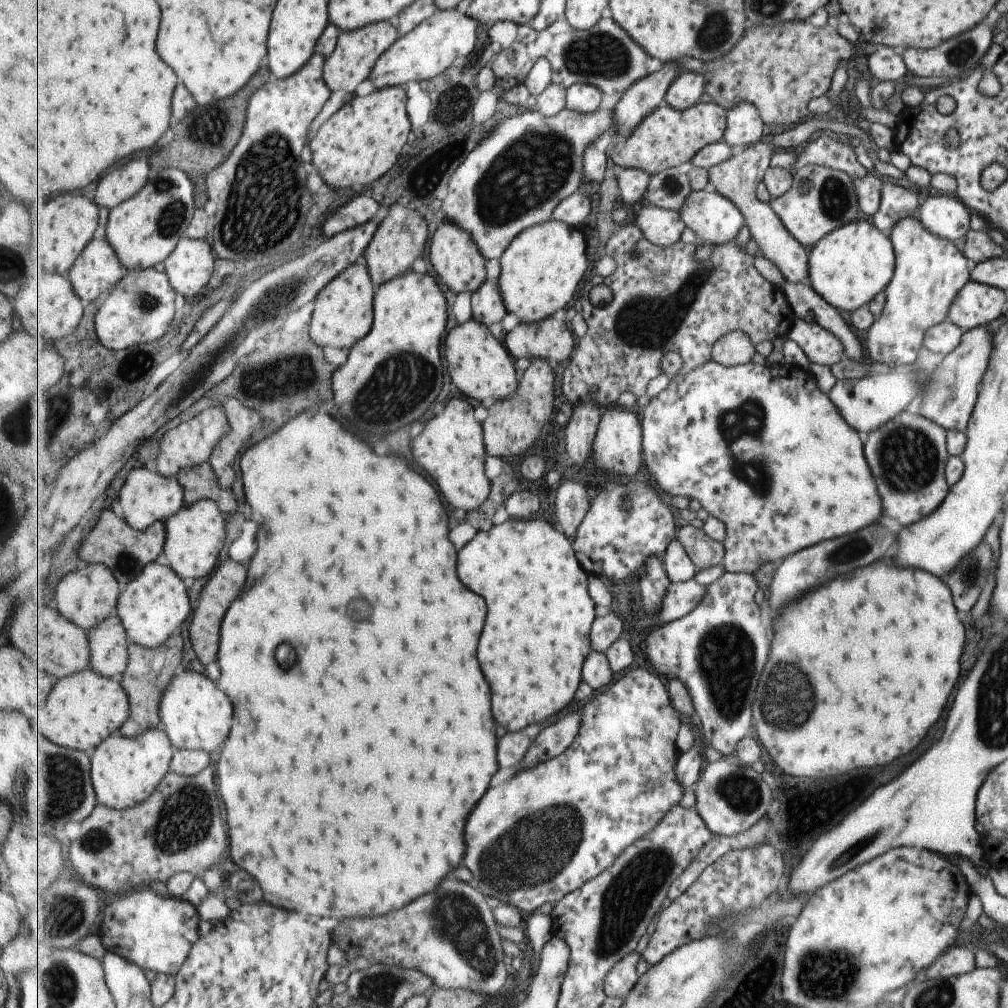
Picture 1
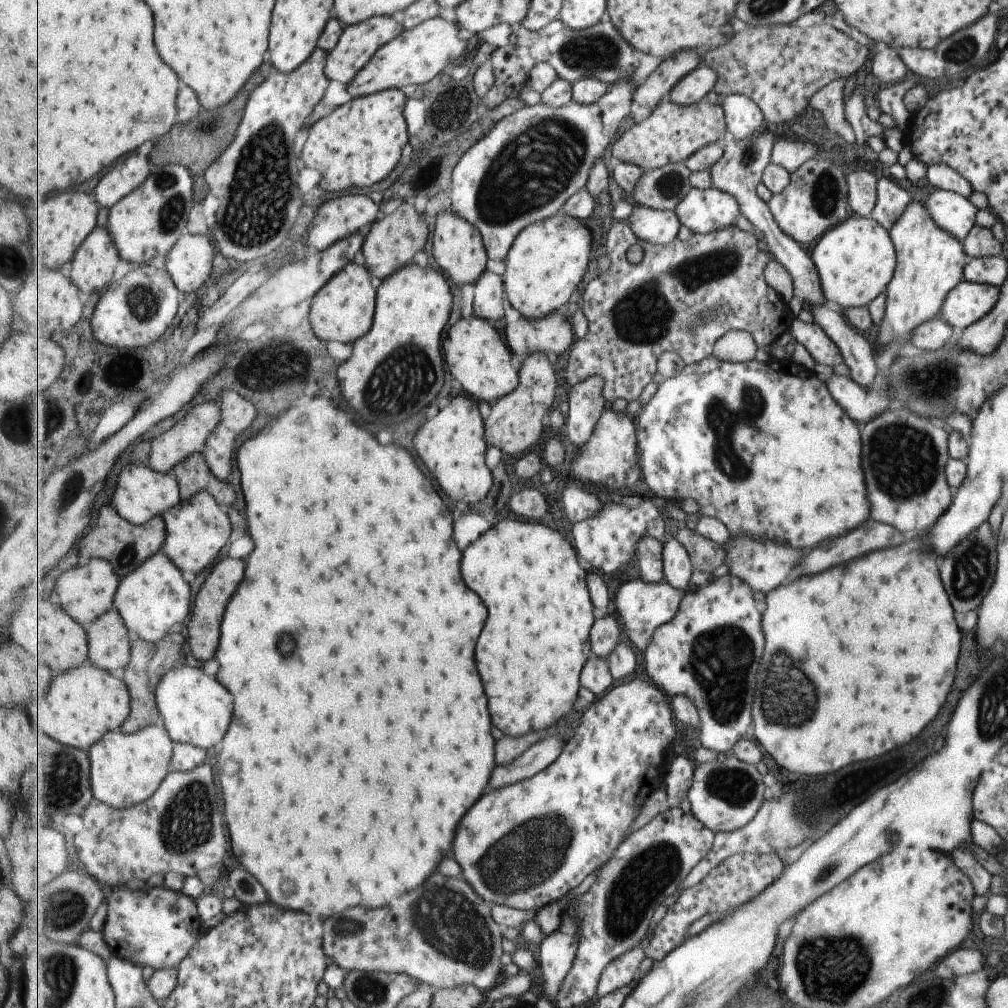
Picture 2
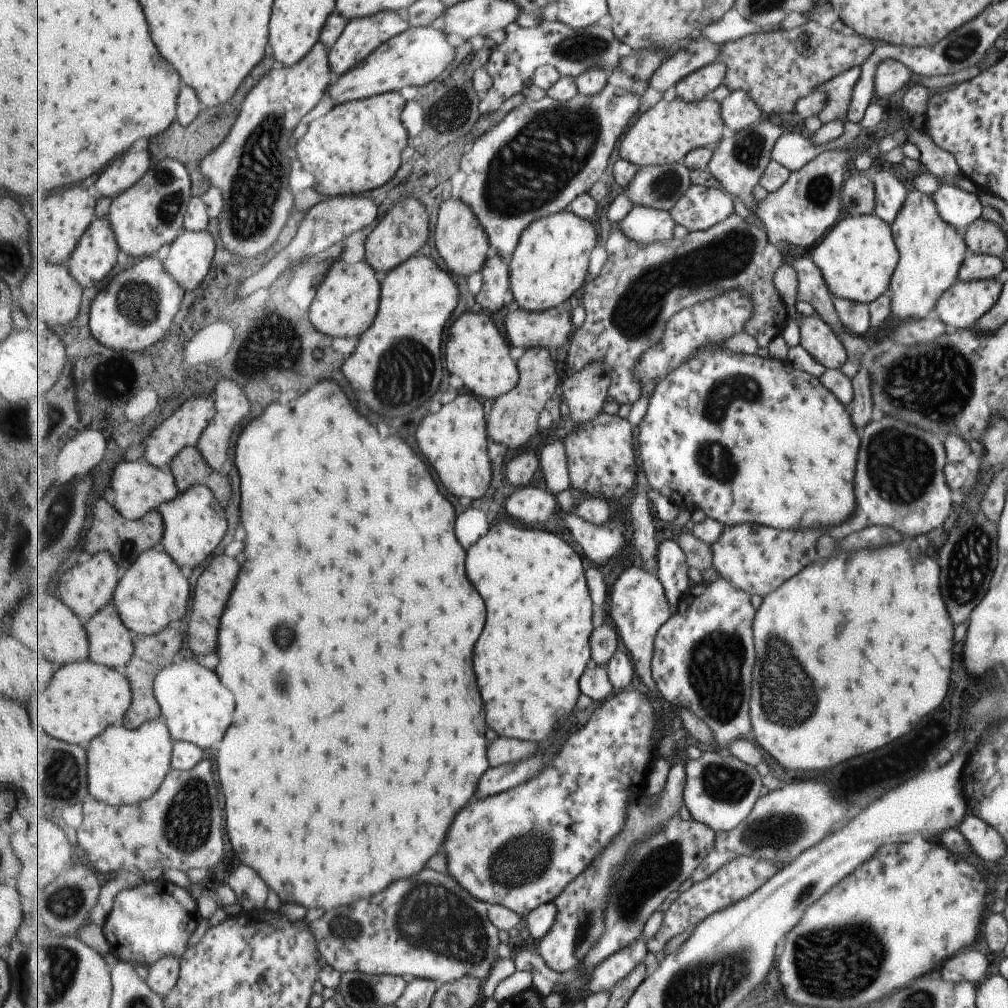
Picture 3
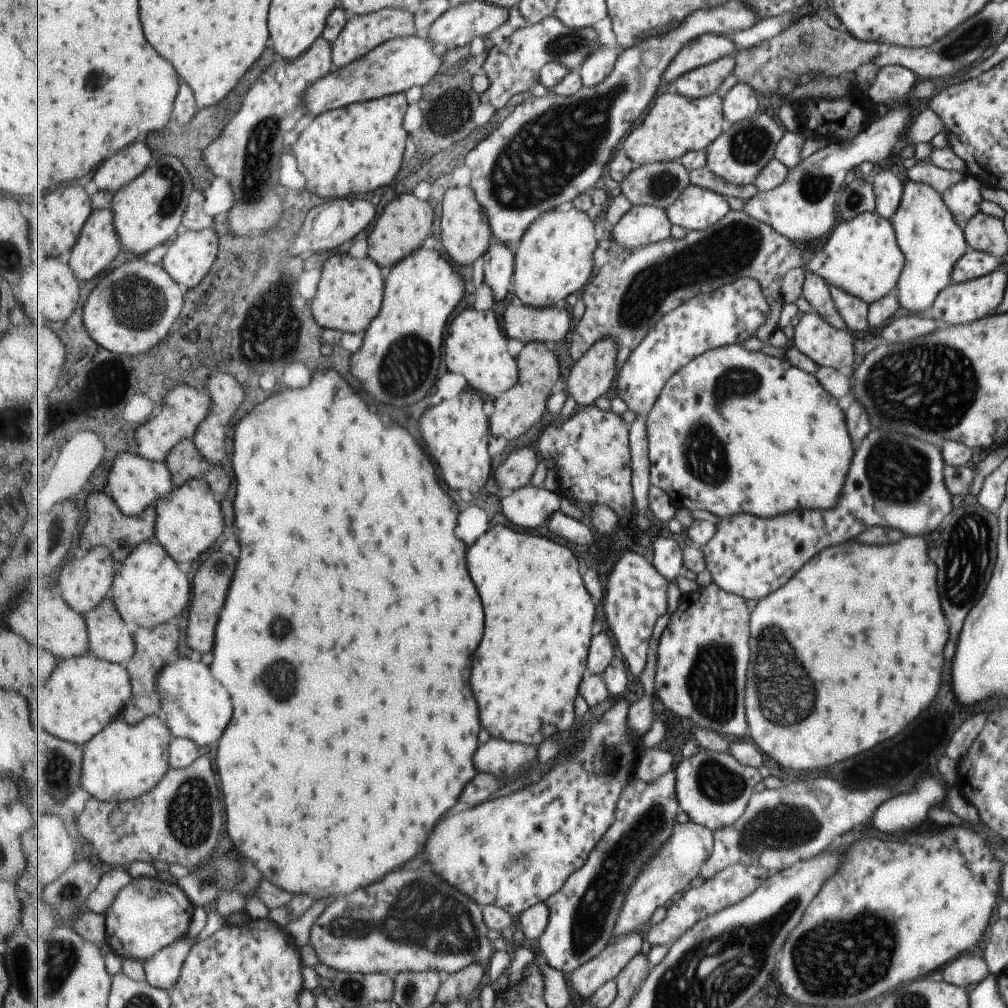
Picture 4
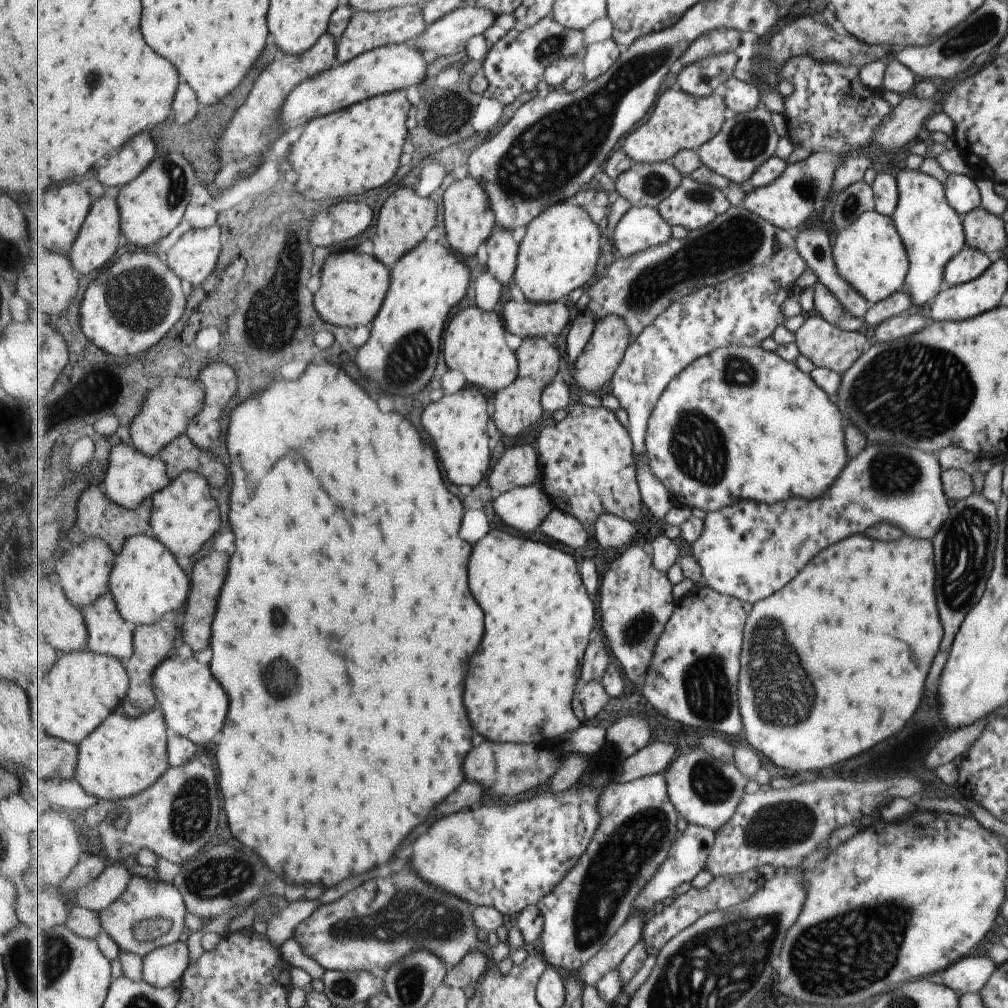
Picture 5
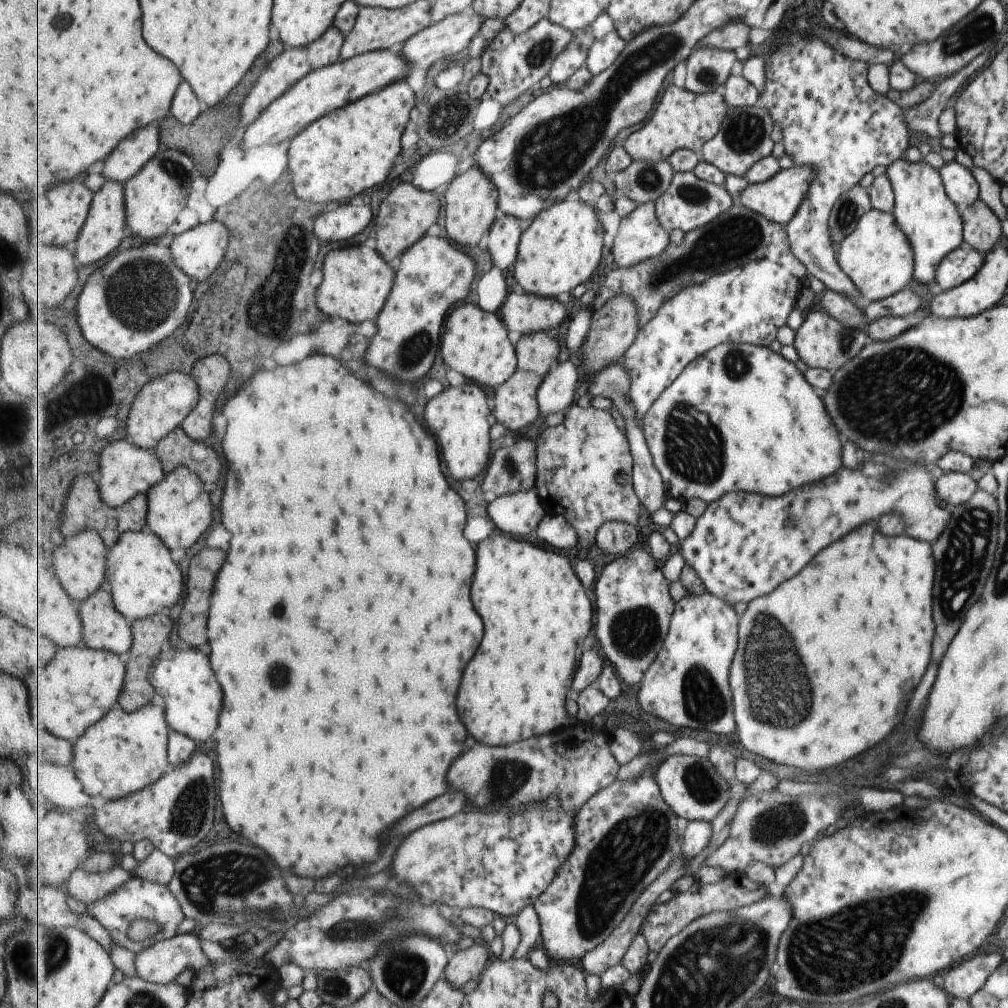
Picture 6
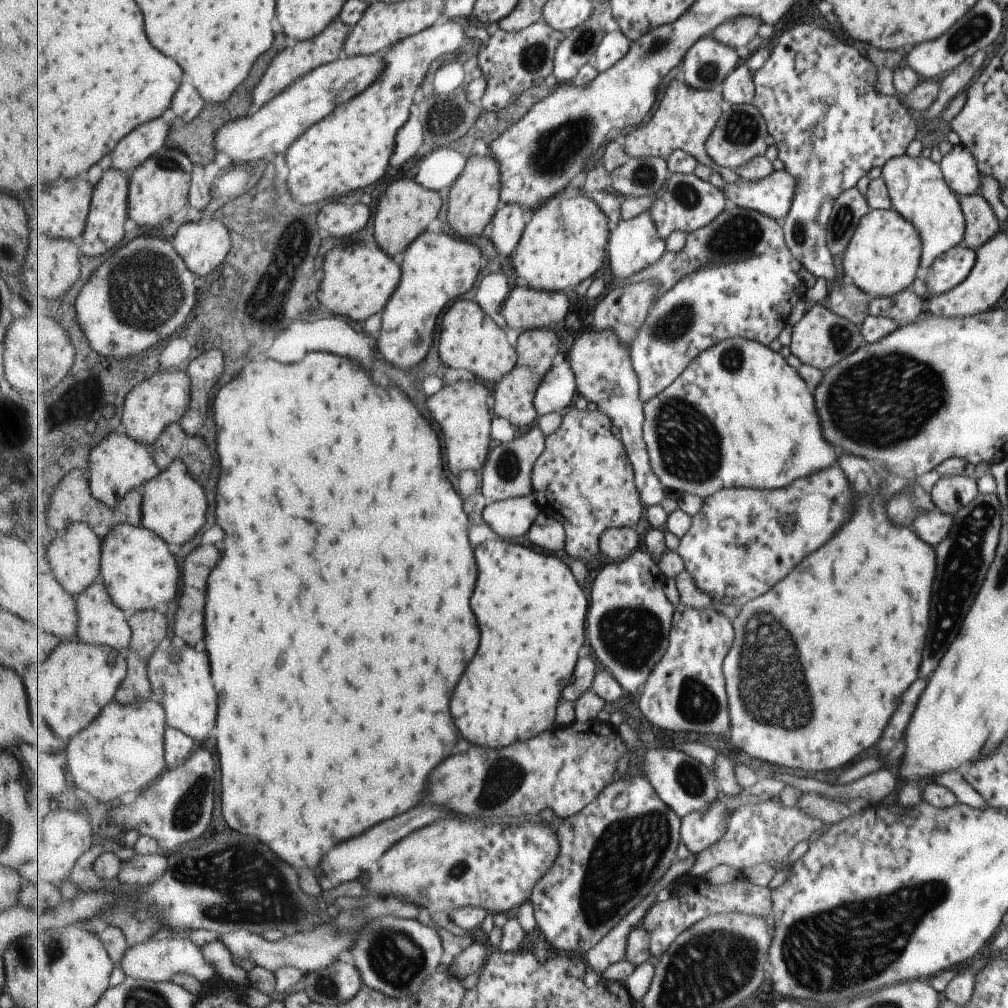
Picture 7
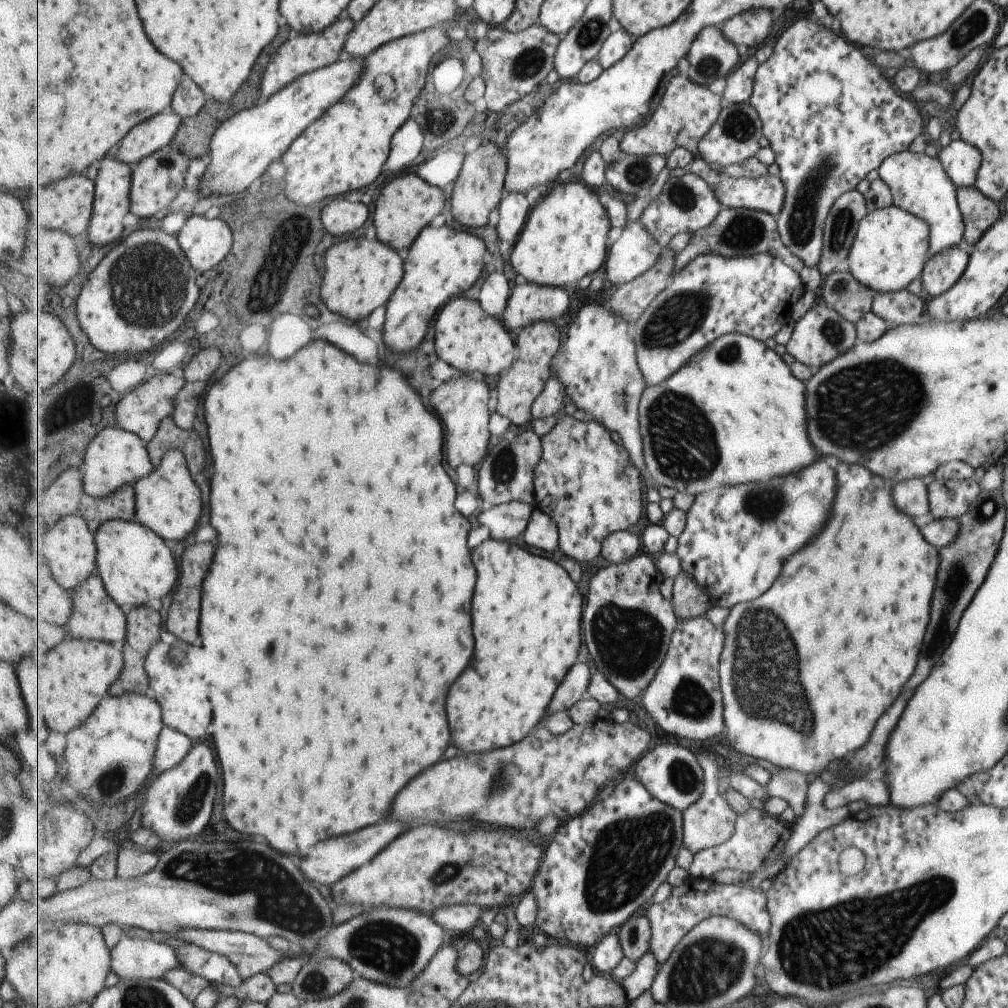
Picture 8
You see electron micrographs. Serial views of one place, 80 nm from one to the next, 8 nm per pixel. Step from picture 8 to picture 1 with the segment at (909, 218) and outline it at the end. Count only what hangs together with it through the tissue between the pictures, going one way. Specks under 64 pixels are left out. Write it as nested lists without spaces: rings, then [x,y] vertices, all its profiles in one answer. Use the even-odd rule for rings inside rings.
[[[864,217],[833,229],[807,250],[809,252],[809,286],[825,303],[841,312],[851,312],[869,302],[875,294],[884,290],[894,271],[894,252],[890,240],[869,219]]]

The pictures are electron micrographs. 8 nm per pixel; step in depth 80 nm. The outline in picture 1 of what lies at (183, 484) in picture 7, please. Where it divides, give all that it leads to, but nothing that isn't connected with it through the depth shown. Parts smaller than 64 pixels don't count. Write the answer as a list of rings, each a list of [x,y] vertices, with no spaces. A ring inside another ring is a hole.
[[[202,498],[191,506],[183,507],[166,521],[166,546],[163,557],[183,578],[209,576],[219,560],[219,554],[227,538],[227,522],[219,505],[211,499]]]

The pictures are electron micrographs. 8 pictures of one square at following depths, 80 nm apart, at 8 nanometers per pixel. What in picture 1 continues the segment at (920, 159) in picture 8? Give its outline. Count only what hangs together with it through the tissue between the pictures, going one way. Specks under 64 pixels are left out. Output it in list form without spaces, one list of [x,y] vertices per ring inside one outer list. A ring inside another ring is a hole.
[[[915,215],[896,222],[888,239],[894,252],[894,271],[883,290],[883,308],[866,330],[864,350],[871,361],[884,362],[890,368],[905,368],[913,364],[925,329],[946,318],[955,293],[970,279],[973,263],[954,242],[927,232]]]

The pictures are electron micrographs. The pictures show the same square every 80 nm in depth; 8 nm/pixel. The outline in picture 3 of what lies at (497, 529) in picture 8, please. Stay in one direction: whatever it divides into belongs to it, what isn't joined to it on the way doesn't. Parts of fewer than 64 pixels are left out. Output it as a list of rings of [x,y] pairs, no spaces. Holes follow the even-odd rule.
[[[535,485],[508,493],[506,512],[527,527],[549,522],[557,512],[557,498],[551,491]]]

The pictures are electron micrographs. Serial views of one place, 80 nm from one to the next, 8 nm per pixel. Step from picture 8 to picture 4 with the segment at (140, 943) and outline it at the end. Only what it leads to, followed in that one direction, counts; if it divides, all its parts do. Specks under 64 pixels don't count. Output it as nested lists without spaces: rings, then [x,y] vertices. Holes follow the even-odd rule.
[[[179,939],[144,962],[146,980],[154,987],[171,991],[181,976],[191,952],[191,939]]]

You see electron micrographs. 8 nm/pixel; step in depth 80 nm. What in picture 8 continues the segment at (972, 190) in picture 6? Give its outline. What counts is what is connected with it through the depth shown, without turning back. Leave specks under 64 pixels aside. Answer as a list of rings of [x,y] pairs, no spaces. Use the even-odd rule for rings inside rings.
[[[961,139],[950,140],[939,150],[938,159],[955,188],[973,185],[980,165],[980,152],[972,144]]]

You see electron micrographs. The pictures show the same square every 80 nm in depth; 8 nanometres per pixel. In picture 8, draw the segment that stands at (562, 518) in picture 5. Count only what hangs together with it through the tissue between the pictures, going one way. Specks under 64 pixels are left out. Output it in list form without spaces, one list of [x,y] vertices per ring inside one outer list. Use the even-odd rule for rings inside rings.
[[[535,508],[529,524],[523,534],[524,542],[533,548],[541,548],[545,552],[559,550],[560,528],[558,522],[545,514],[541,509]]]

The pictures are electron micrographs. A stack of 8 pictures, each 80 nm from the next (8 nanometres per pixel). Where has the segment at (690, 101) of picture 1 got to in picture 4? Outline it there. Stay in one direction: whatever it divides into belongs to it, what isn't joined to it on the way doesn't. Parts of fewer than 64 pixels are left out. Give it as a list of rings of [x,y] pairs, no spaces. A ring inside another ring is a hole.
[[[726,56],[681,75],[674,85],[677,92],[683,96],[694,99],[706,97],[715,94],[721,88],[721,84],[734,72],[735,67],[736,56]]]

